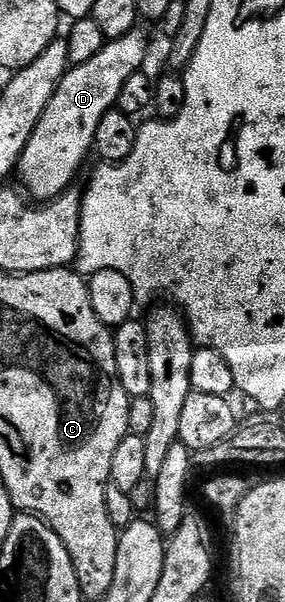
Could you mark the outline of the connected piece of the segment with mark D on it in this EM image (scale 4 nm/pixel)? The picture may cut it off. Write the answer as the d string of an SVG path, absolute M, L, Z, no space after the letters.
M134 30L123 34L123 38L105 42L89 62L72 66L66 72L51 102L47 102L47 110L43 110L43 118L39 118L39 126L35 126L21 161L17 163L16 179L21 179L20 187L34 201L54 200L74 187L77 171L93 152L95 129L99 127L103 114L116 105L119 90L123 90L127 78L146 67L145 55L148 52L148 38L141 30Z

